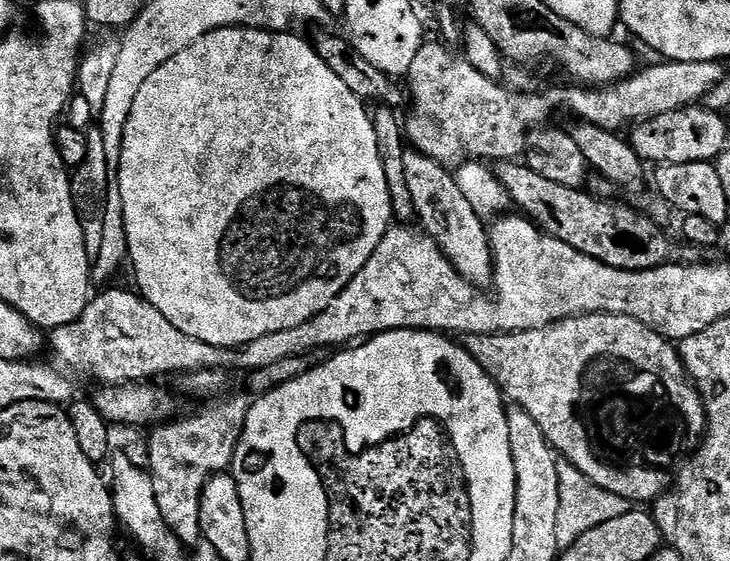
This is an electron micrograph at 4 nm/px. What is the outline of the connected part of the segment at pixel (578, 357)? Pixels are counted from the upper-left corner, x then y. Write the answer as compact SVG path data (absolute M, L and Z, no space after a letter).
M590 314L577 316L571 320L557 320L555 324L526 330L525 332L494 332L487 336L469 336L466 340L468 352L486 370L486 374L496 383L505 401L522 406L542 430L549 444L563 459L569 460L590 482L618 494L630 502L648 500L655 502L668 491L665 484L660 484L660 476L632 476L632 472L610 472L603 465L592 460L584 445L584 433L580 424L573 419L572 403L577 396L577 377L584 360L597 354L615 354L627 357L627 360L640 364L640 368L652 368L664 376L668 392L672 392L675 401L671 407L692 424L692 432L704 435L704 400L698 394L695 384L680 361L677 345L665 340L654 330L642 326L634 318L618 314Z

